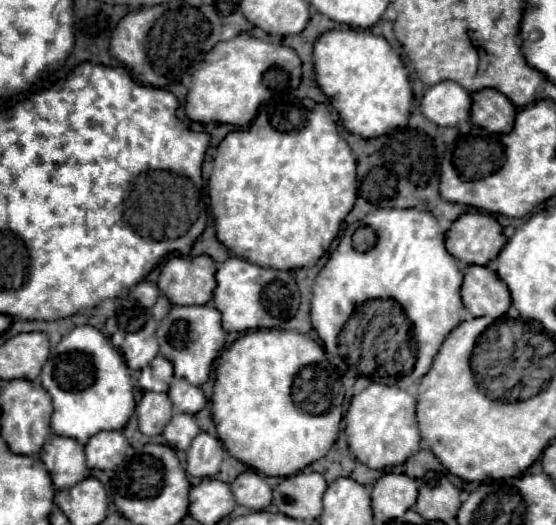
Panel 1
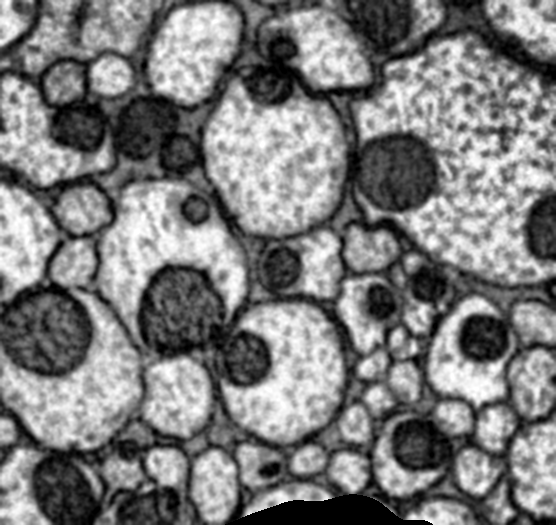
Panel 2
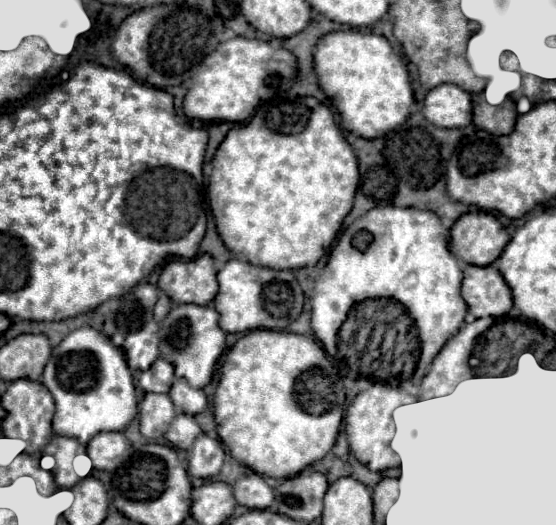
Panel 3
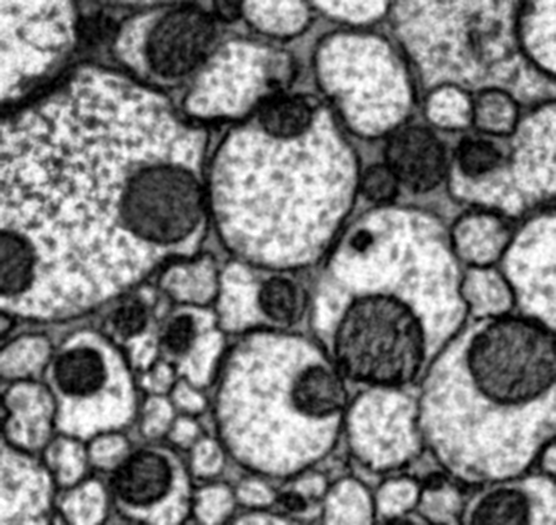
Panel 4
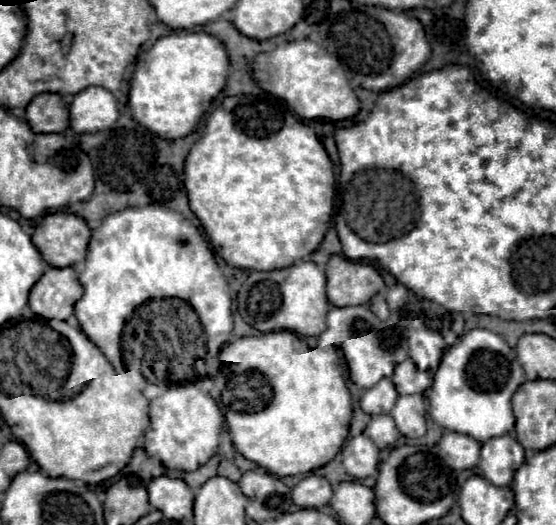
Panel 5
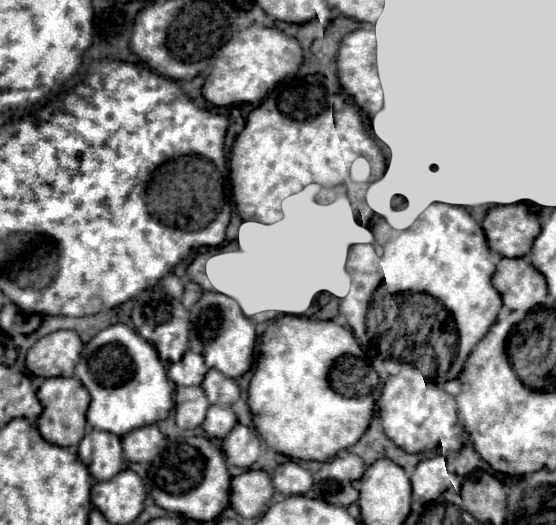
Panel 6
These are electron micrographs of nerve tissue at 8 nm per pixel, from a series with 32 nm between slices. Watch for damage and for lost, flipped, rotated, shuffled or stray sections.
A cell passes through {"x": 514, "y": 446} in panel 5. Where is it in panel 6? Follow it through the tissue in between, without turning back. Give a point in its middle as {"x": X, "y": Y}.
{"x": 100, "y": 452}

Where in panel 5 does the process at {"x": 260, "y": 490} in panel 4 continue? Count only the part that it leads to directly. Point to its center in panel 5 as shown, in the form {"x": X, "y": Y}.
{"x": 312, "y": 492}

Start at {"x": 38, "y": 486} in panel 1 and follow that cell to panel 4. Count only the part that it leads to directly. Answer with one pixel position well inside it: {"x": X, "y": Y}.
{"x": 5, "y": 498}

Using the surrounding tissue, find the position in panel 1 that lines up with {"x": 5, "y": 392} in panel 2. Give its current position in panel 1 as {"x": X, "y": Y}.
{"x": 555, "y": 421}

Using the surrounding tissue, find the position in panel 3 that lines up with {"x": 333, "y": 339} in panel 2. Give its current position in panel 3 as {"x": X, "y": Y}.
{"x": 226, "y": 371}

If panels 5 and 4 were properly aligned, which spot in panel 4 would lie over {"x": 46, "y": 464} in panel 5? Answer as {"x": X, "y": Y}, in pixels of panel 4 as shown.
{"x": 521, "y": 465}

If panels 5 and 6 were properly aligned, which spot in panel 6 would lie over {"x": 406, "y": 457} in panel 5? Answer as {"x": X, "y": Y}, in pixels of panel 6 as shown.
{"x": 195, "y": 447}

